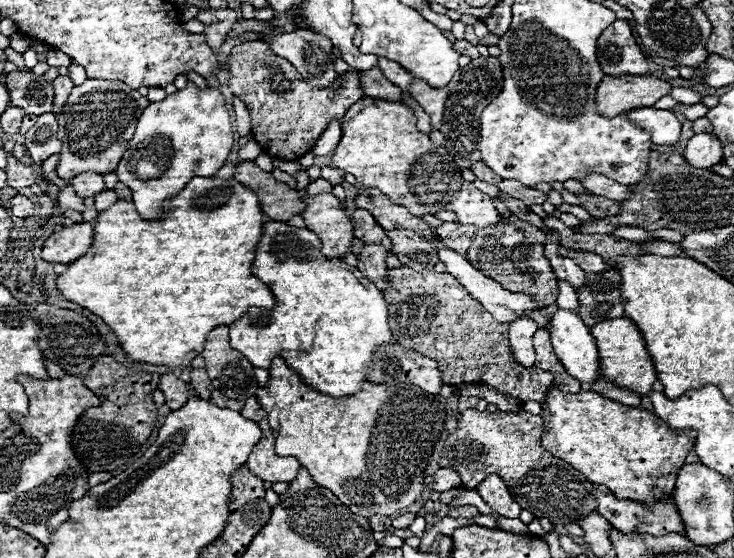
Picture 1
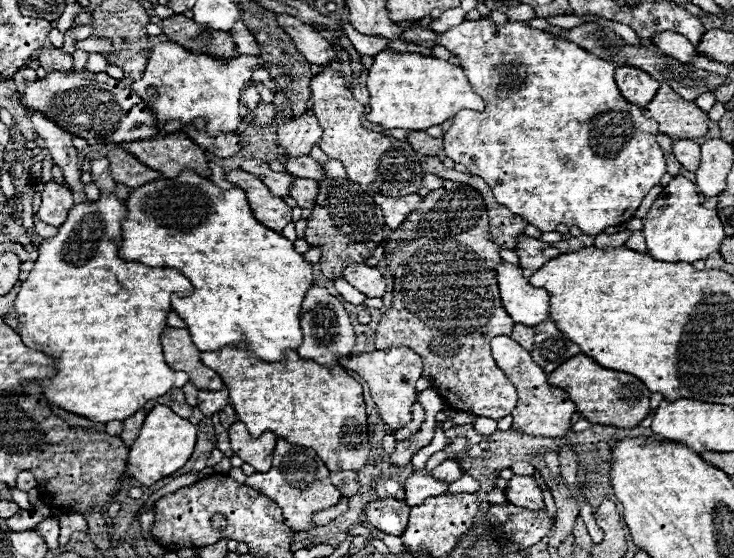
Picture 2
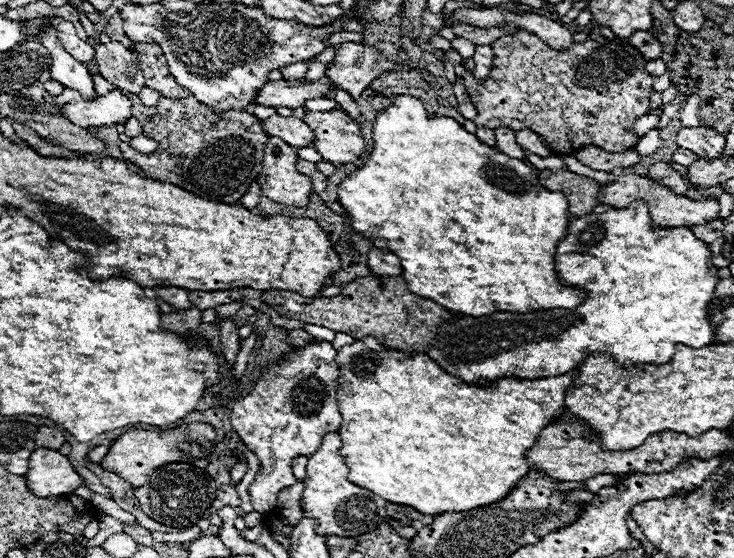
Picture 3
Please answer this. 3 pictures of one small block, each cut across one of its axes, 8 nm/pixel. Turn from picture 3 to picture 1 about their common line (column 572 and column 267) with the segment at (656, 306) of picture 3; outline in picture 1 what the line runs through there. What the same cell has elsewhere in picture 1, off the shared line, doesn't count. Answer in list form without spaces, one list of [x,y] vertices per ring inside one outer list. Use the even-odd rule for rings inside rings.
[[[266,220],[264,222],[264,230],[262,230],[262,236],[256,244],[256,256],[254,256],[254,264],[252,264],[252,272],[254,276],[258,276],[274,294],[276,298],[276,304],[272,308],[256,308],[256,306],[250,306],[246,310],[246,314],[242,318],[238,318],[236,322],[230,324],[230,346],[234,350],[238,350],[244,358],[250,360],[252,366],[256,368],[270,368],[270,362],[272,358],[282,358],[290,370],[294,370],[300,380],[308,386],[312,386],[314,390],[322,392],[322,394],[328,394],[328,396],[334,396],[334,398],[340,398],[340,396],[350,396],[350,394],[356,394],[360,390],[360,384],[366,380],[366,368],[370,364],[370,358],[374,354],[374,348],[378,348],[380,344],[386,344],[386,342],[392,342],[392,334],[390,334],[390,328],[388,328],[388,306],[384,302],[384,296],[382,292],[372,284],[368,282],[362,272],[358,272],[354,266],[348,266],[344,264],[342,260],[338,258],[324,258],[322,252],[320,252],[320,238],[308,230],[308,228],[294,228],[294,226],[288,226],[286,222],[278,222],[278,220]]]

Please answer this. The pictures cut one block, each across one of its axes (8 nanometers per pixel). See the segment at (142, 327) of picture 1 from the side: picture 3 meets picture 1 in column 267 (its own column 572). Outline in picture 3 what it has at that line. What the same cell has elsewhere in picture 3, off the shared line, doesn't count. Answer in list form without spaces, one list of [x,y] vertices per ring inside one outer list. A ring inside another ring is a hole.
[[[396,96],[394,104],[388,110],[382,110],[374,122],[374,148],[368,156],[368,162],[350,174],[340,184],[338,200],[348,212],[350,226],[370,238],[376,248],[394,252],[402,262],[402,276],[408,282],[408,288],[414,294],[424,294],[424,298],[432,298],[434,302],[440,302],[450,312],[460,314],[472,314],[472,316],[488,316],[496,310],[504,312],[520,312],[520,314],[532,314],[536,310],[550,310],[550,308],[576,308],[586,298],[586,292],[576,286],[562,286],[556,278],[556,248],[558,242],[564,240],[568,234],[568,226],[572,222],[568,214],[568,198],[562,192],[550,192],[540,184],[538,170],[526,164],[524,160],[510,158],[508,154],[490,148],[482,144],[474,134],[466,132],[462,124],[458,124],[452,118],[428,118],[424,112],[424,106],[414,96]]]

